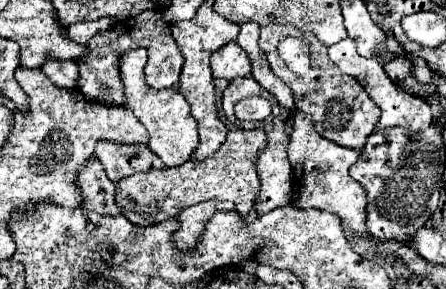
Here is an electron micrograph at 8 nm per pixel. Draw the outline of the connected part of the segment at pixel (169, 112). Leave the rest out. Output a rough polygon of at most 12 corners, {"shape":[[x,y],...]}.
{"shape":[[145,50],[121,54],[125,108],[165,166],[187,162],[197,122],[177,88],[153,90]]}

